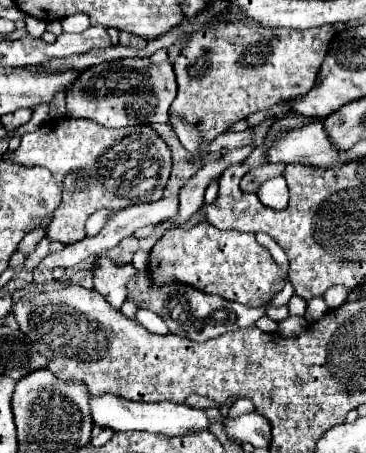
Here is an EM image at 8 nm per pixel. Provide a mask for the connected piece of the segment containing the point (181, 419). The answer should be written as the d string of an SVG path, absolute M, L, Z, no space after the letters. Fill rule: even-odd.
M102 395L90 399L92 419L100 427L108 427L112 431L148 431L166 437L184 435L184 433L198 433L198 431L212 431L212 419L202 411L188 407L184 403L160 401L160 403L142 403L142 401L128 401L114 395Z

